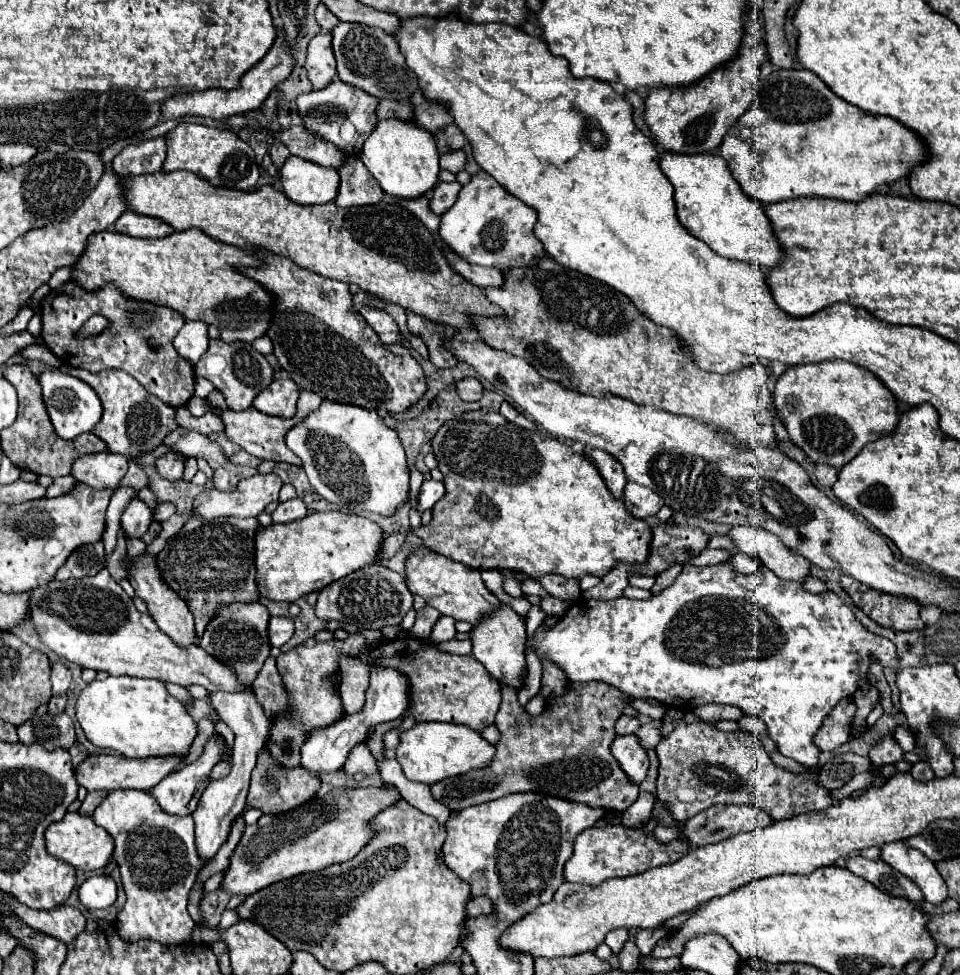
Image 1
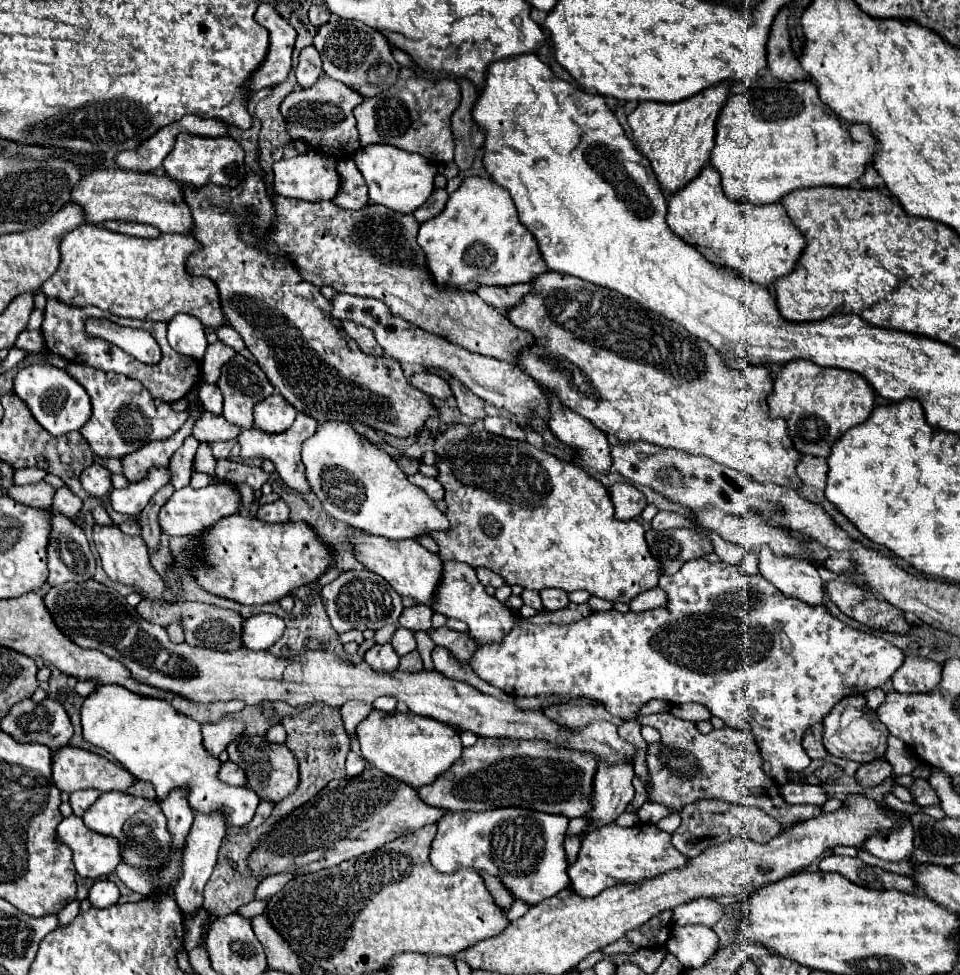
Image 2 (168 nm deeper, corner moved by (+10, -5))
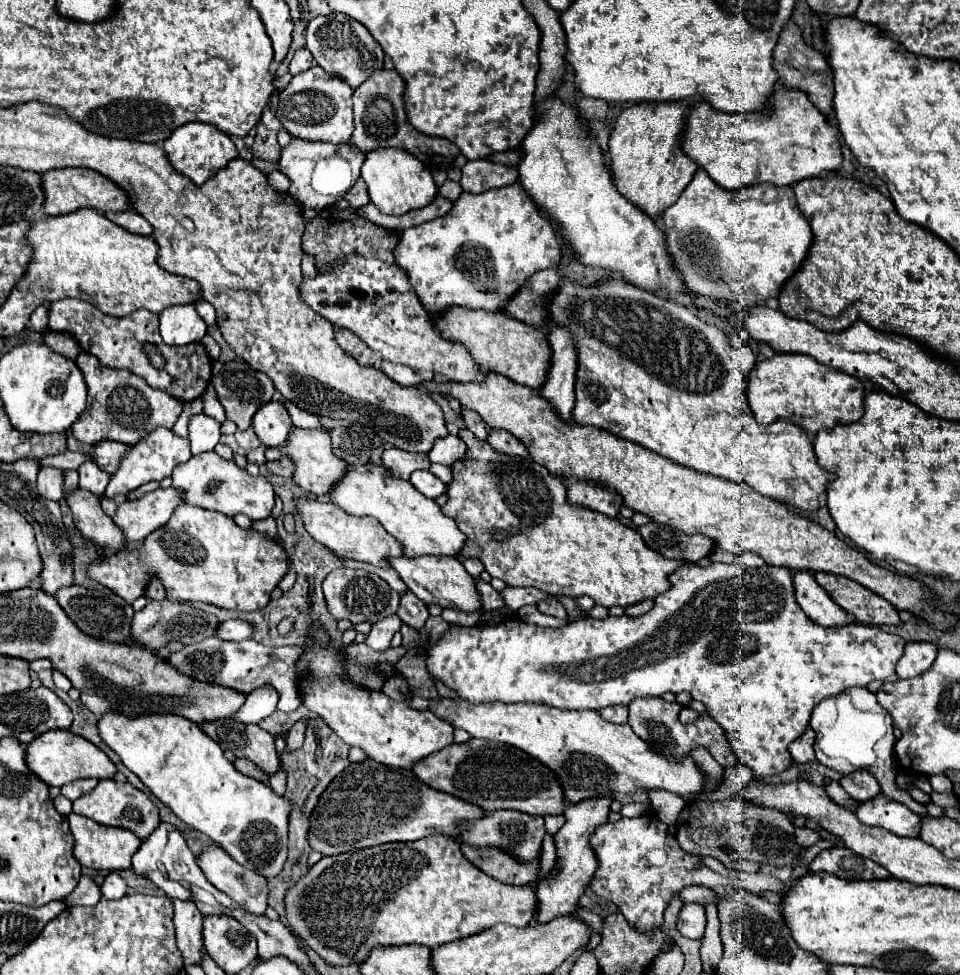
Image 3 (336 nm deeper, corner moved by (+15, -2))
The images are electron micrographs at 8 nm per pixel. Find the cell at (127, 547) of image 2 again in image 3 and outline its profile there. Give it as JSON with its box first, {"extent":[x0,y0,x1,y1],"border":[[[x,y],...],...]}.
{"extent":[63,487,127,551],"border":[[[77,487],[73,491],[65,491],[63,499],[69,505],[75,527],[83,533],[83,537],[93,541],[97,547],[109,551],[119,551],[127,547],[121,529],[113,523],[109,515],[103,513],[97,495]]]}

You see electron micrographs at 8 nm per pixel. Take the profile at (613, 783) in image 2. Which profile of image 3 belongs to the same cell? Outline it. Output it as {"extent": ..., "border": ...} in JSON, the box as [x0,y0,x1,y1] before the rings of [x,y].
{"extent":[537,797,611,923],"border":[[[599,797],[599,799],[585,799],[577,805],[567,805],[563,815],[567,823],[555,833],[555,867],[547,875],[539,879],[537,885],[537,897],[541,901],[537,911],[537,923],[549,923],[557,917],[565,917],[577,911],[577,903],[581,895],[587,891],[589,881],[593,879],[593,873],[597,871],[597,857],[593,857],[593,847],[589,845],[589,837],[595,833],[597,825],[607,823],[611,797]]]}

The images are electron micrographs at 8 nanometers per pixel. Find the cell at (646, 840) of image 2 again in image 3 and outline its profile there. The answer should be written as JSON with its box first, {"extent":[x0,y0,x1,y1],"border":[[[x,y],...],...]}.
{"extent":[589,813,787,931],"border":[[[653,813],[633,819],[621,817],[617,823],[601,825],[593,833],[591,845],[597,853],[599,869],[595,871],[589,889],[595,891],[599,897],[605,897],[613,901],[617,907],[621,907],[621,913],[637,931],[657,929],[663,921],[663,911],[669,905],[669,899],[689,885],[703,885],[709,889],[719,889],[719,885],[741,887],[753,893],[787,891],[787,885],[779,881],[775,875],[731,871],[713,857],[697,857],[685,853],[677,845],[677,839],[669,835],[667,825],[659,821]]]}

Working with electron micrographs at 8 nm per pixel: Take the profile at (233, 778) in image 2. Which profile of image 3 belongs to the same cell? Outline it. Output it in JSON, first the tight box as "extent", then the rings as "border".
{"extent":[235,759,269,783],"border":[[[237,759],[237,761],[235,761],[235,767],[237,767],[237,771],[241,771],[241,773],[253,777],[253,779],[259,779],[259,781],[263,781],[263,783],[269,781],[269,775],[265,775],[265,773],[263,773],[253,761],[249,761],[249,759]]]}

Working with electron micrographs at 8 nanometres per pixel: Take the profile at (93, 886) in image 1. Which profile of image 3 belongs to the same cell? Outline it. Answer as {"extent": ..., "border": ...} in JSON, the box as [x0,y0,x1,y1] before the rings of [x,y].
{"extent":[101,871,127,899],"border":[[[117,871],[109,873],[101,885],[101,893],[107,899],[121,899],[127,893],[127,883],[121,879],[121,875]]]}

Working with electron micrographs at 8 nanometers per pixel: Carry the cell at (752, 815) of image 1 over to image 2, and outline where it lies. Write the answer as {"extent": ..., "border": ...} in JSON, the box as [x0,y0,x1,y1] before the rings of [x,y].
{"extent":[672,800,782,858],"border":[[[698,800],[690,806],[684,806],[680,816],[682,816],[682,824],[672,834],[672,844],[686,858],[694,858],[694,856],[702,854],[708,846],[720,844],[720,842],[734,838],[734,836],[742,836],[742,838],[748,838],[754,842],[768,842],[770,838],[774,838],[782,830],[778,820],[774,820],[772,816],[762,812],[760,808],[724,804],[720,800]]]}

